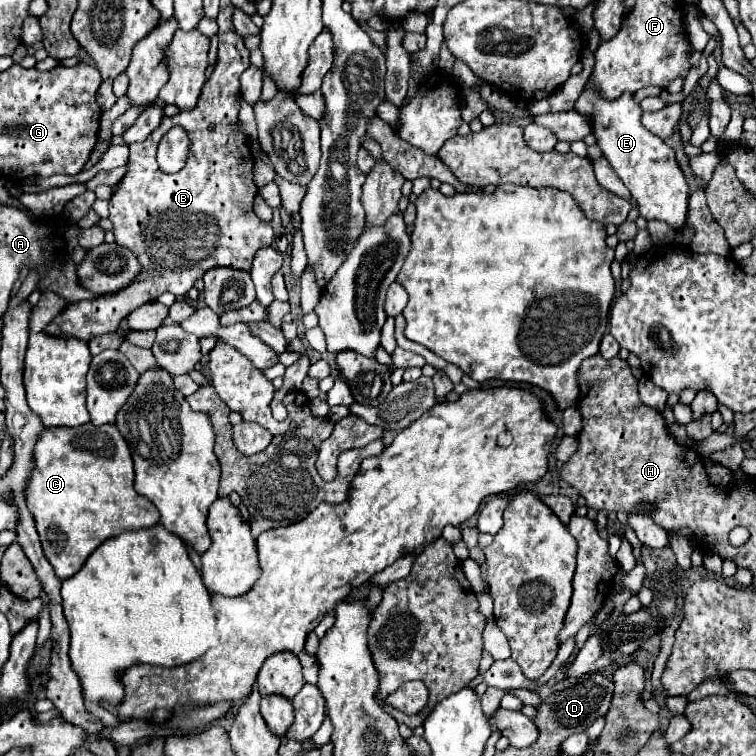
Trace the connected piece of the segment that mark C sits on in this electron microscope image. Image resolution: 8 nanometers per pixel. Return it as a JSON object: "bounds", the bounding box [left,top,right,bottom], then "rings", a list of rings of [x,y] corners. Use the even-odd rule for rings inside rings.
{"bounds":[26,423,158,579],"rings":[[[86,423],[82,427],[48,427],[38,435],[38,441],[34,445],[34,467],[30,471],[28,483],[26,483],[26,505],[36,521],[36,531],[42,541],[42,549],[50,565],[54,567],[56,575],[60,579],[72,577],[78,567],[84,565],[86,557],[108,537],[118,535],[122,531],[132,531],[138,527],[152,527],[158,523],[158,511],[150,503],[150,499],[138,495],[134,491],[134,469],[132,469],[132,455],[128,449],[128,443],[122,439],[120,431],[116,433],[116,425],[102,425],[94,427],[92,423]],[[88,433],[92,439],[84,441],[82,435]],[[78,451],[92,453],[92,457],[74,455]]]}

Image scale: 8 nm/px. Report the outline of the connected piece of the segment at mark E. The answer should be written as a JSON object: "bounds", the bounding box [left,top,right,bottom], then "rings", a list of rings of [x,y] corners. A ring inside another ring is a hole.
{"bounds":[574,87,688,229],"rings":[[[592,87],[582,91],[578,101],[574,103],[574,109],[584,117],[592,117],[592,135],[596,137],[602,155],[608,159],[616,175],[630,189],[634,201],[640,207],[640,215],[646,221],[662,219],[670,227],[680,229],[686,221],[688,211],[688,183],[676,163],[674,151],[640,123],[642,109],[634,101],[634,95],[626,93],[610,101],[602,99],[602,95],[598,95],[598,91],[594,91]]]}

